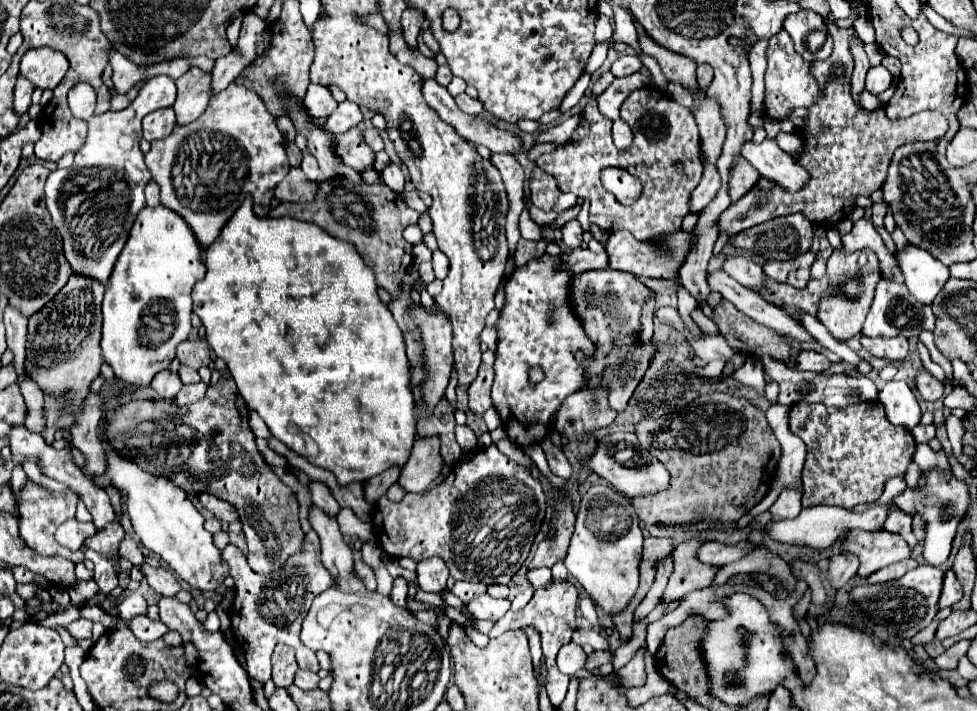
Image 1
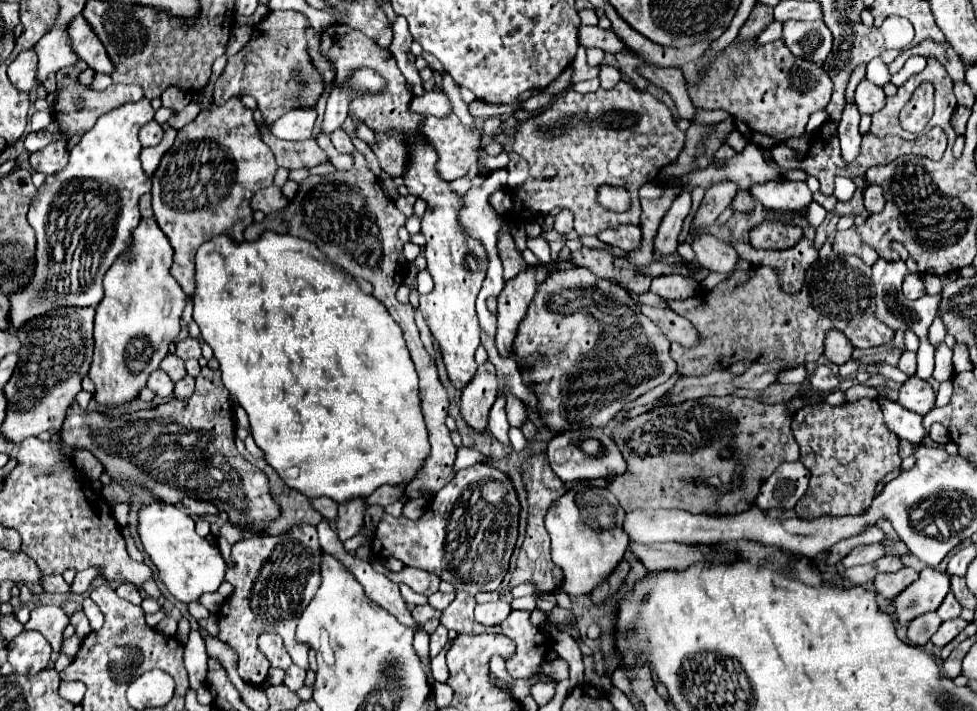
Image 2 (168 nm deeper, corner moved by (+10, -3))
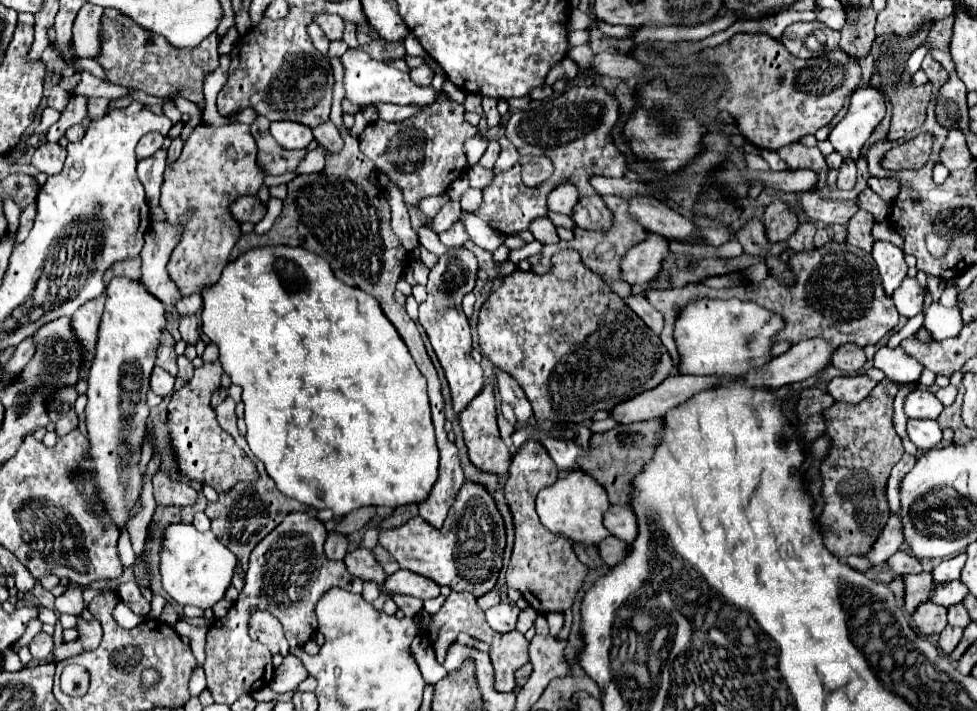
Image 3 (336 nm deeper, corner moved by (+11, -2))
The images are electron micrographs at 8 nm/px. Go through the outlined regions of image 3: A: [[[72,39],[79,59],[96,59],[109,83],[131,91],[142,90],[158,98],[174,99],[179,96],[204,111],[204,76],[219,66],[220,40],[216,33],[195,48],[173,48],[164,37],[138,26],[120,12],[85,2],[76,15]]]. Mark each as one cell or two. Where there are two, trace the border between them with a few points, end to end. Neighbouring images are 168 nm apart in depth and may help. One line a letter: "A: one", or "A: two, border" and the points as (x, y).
A: two, border (105, 9), (100, 19), (100, 49), (96, 58)

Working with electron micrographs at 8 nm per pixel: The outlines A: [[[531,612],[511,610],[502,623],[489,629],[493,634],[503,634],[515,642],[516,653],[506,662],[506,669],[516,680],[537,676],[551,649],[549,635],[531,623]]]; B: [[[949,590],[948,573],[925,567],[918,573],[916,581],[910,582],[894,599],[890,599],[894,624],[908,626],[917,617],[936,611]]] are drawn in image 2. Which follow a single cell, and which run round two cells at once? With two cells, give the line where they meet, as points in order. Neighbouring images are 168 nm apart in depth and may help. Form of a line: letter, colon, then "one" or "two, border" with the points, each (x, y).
A: one
B: one

